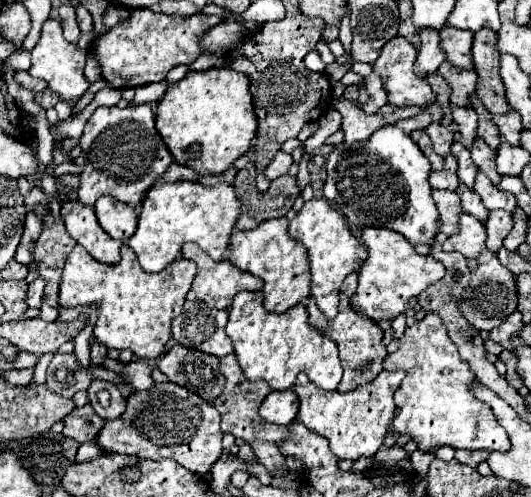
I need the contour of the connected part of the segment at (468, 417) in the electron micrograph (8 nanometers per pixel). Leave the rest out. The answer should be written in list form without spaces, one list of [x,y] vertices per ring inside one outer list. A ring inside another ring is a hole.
[[[427,312],[427,316],[421,322],[415,322],[409,328],[409,342],[403,342],[395,354],[387,354],[383,360],[383,366],[387,370],[401,368],[407,372],[405,380],[401,382],[401,386],[395,392],[397,412],[391,422],[391,430],[395,434],[411,436],[411,440],[417,442],[419,450],[423,450],[423,452],[431,452],[443,444],[447,444],[451,448],[465,448],[465,450],[499,450],[499,452],[509,450],[507,432],[499,426],[491,408],[469,392],[469,384],[473,382],[475,374],[469,370],[469,366],[463,360],[459,360],[457,346],[447,336],[445,324],[437,312]]]

